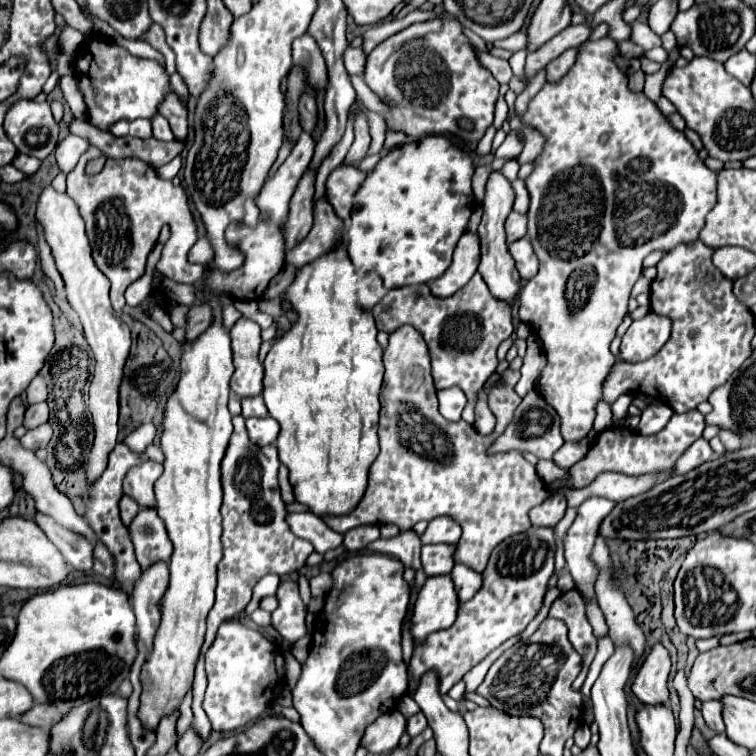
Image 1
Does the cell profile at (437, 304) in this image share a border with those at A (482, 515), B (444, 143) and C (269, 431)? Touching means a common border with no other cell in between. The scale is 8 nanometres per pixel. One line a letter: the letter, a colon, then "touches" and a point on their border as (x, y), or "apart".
A: touches (427, 349)
B: touches (408, 285)
C: apart

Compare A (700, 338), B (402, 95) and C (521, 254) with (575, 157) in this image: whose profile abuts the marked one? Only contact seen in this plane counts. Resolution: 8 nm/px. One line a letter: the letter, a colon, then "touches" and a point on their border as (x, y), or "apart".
A: touches (605, 379)
B: apart
C: touches (536, 257)

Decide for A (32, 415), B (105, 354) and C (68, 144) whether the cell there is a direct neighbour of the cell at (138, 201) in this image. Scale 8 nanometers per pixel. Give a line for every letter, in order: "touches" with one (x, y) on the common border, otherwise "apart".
A: apart
B: touches (92, 254)
C: touches (78, 160)

